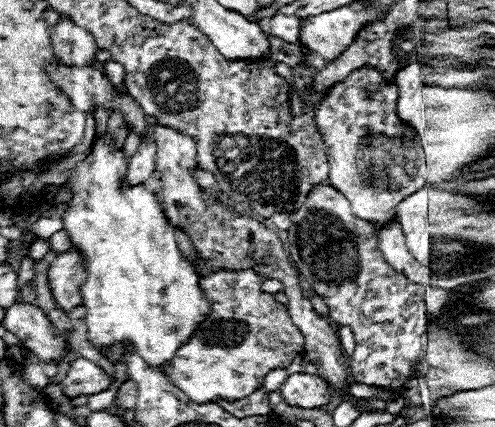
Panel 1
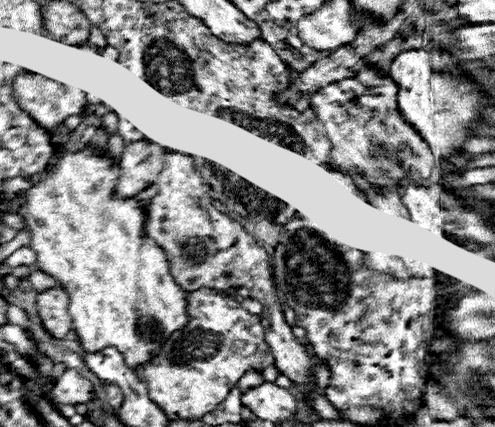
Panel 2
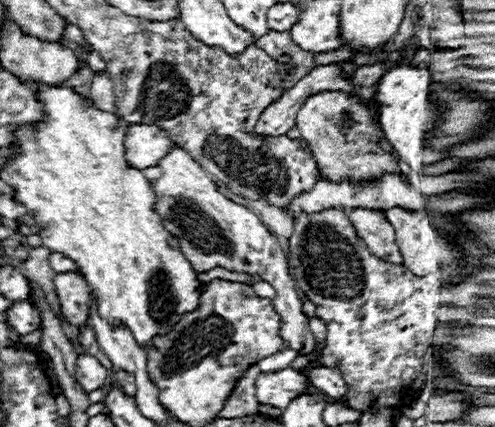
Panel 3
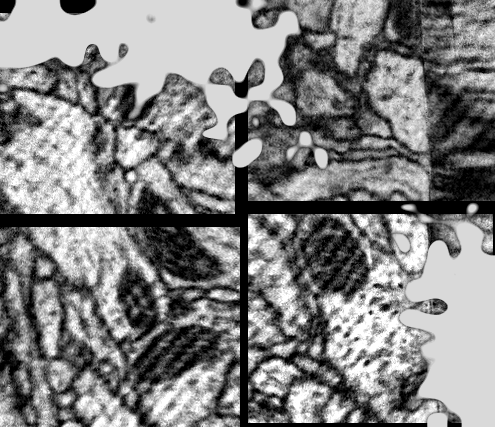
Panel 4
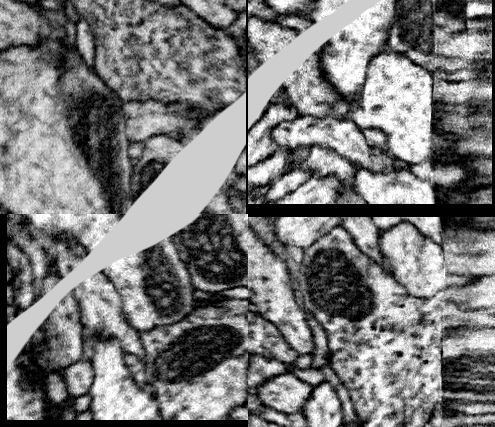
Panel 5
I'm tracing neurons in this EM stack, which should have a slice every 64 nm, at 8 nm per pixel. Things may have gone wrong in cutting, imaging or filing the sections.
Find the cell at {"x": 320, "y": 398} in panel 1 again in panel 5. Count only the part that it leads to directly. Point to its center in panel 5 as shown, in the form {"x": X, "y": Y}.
{"x": 288, "y": 394}

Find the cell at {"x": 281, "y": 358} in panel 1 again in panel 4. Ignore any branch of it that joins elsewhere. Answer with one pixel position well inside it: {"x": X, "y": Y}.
{"x": 178, "y": 367}

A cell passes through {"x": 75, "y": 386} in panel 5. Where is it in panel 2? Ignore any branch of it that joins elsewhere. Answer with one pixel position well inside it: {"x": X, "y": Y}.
{"x": 73, "y": 389}

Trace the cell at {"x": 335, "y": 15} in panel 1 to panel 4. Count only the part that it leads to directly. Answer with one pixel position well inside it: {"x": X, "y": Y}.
{"x": 310, "y": 0}

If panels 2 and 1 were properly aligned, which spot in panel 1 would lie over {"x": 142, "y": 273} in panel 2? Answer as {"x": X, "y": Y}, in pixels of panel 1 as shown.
{"x": 153, "y": 257}

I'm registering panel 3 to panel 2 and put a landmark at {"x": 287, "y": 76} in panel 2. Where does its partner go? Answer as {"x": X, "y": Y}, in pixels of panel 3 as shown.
{"x": 286, "y": 89}

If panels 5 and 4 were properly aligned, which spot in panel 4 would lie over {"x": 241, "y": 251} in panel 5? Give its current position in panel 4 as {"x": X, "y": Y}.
{"x": 205, "y": 252}

